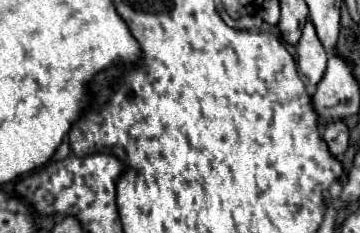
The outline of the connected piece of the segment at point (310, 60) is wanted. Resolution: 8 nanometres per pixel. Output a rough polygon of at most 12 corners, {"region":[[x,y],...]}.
{"region":[[307,18],[297,44],[299,68],[317,84],[327,52]]}

